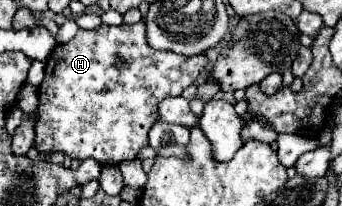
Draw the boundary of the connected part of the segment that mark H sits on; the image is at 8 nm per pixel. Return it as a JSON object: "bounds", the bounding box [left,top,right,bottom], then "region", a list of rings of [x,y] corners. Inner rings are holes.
{"bounds":[35,21,209,165],"region":[[[139,21],[135,25],[117,25],[117,27],[109,27],[109,25],[101,25],[99,29],[93,29],[93,31],[79,31],[69,43],[65,45],[57,45],[55,51],[51,53],[51,57],[47,59],[45,63],[45,79],[39,87],[39,121],[35,125],[35,145],[41,153],[51,153],[51,151],[61,151],[65,155],[69,155],[71,159],[87,159],[87,157],[93,157],[97,159],[101,165],[119,165],[123,161],[131,161],[137,157],[137,153],[149,145],[149,129],[159,121],[159,113],[157,113],[157,105],[159,101],[163,101],[165,97],[175,97],[175,95],[181,95],[183,89],[187,89],[189,85],[195,83],[195,79],[199,77],[199,73],[209,65],[209,59],[207,55],[193,55],[193,57],[185,57],[185,55],[179,55],[179,53],[173,53],[173,51],[157,51],[153,49],[149,43],[147,43],[147,27],[145,27],[145,21]],[[121,55],[125,59],[125,67],[117,69],[115,67],[115,57]]]}

